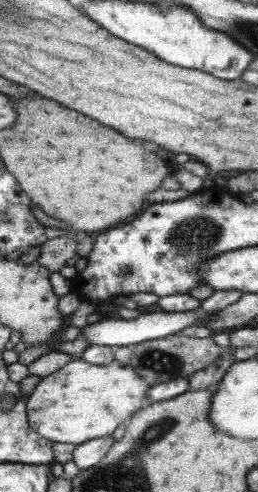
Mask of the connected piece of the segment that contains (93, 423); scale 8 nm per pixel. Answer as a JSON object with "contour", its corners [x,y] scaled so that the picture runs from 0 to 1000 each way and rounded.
{"contour":[[[295,730],[264,736],[233,752],[163,768],[132,797],[101,807],[105,854],[120,874],[167,890],[248,902],[310,904],[349,894],[434,884],[461,862],[492,860],[519,837],[550,833],[574,809],[585,780],[527,760],[512,744],[442,730],[426,740],[380,744]]]}

